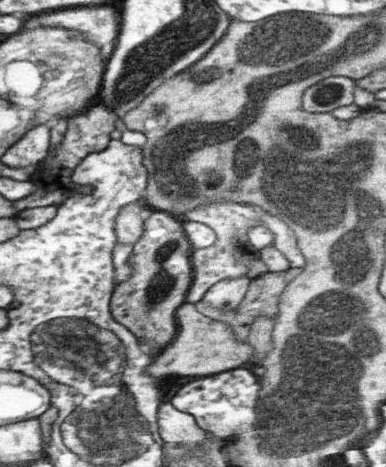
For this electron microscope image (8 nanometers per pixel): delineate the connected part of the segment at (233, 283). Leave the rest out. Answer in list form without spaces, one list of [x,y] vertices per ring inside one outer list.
[[[242,276],[242,278],[226,278],[212,286],[206,294],[206,302],[210,302],[216,308],[238,308],[244,298],[248,296],[254,280]]]

